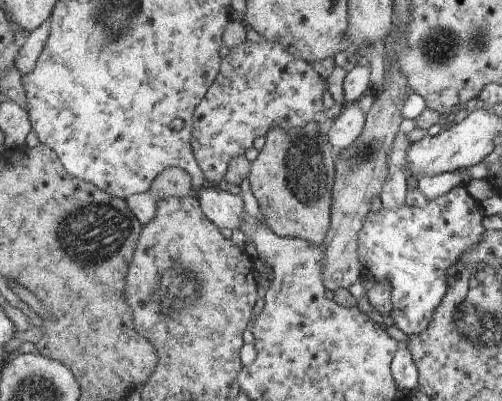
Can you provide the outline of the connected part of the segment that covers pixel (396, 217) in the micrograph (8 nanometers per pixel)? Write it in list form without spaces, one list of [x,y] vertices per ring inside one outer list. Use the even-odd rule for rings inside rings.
[[[463,185],[455,187],[451,190],[451,192],[448,192],[435,200],[428,201],[426,207],[424,208],[411,208],[411,205],[405,204],[400,209],[383,209],[381,207],[381,210],[379,210],[376,214],[370,213],[369,232],[363,232],[363,236],[361,236],[361,244],[369,244],[369,270],[367,270],[367,272],[373,276],[373,282],[380,281],[381,279],[389,279],[392,282],[392,285],[395,286],[395,296],[393,296],[391,316],[394,320],[393,324],[396,328],[399,328],[408,337],[411,335],[421,334],[429,328],[431,321],[434,318],[435,311],[439,308],[443,298],[445,298],[445,295],[447,294],[447,291],[450,289],[448,274],[446,273],[447,269],[451,265],[459,262],[459,260],[463,258],[462,254],[465,251],[474,249],[475,246],[478,246],[485,233],[486,230],[485,226],[483,226],[483,216],[481,216],[481,212],[479,212],[479,202],[471,198],[471,194],[467,192],[466,186]],[[387,228],[389,228],[389,230],[395,230],[395,244],[397,244],[397,246],[391,246],[389,242],[385,242],[385,240],[391,240],[391,238],[387,238],[387,236],[389,236],[389,234],[387,234]]]

